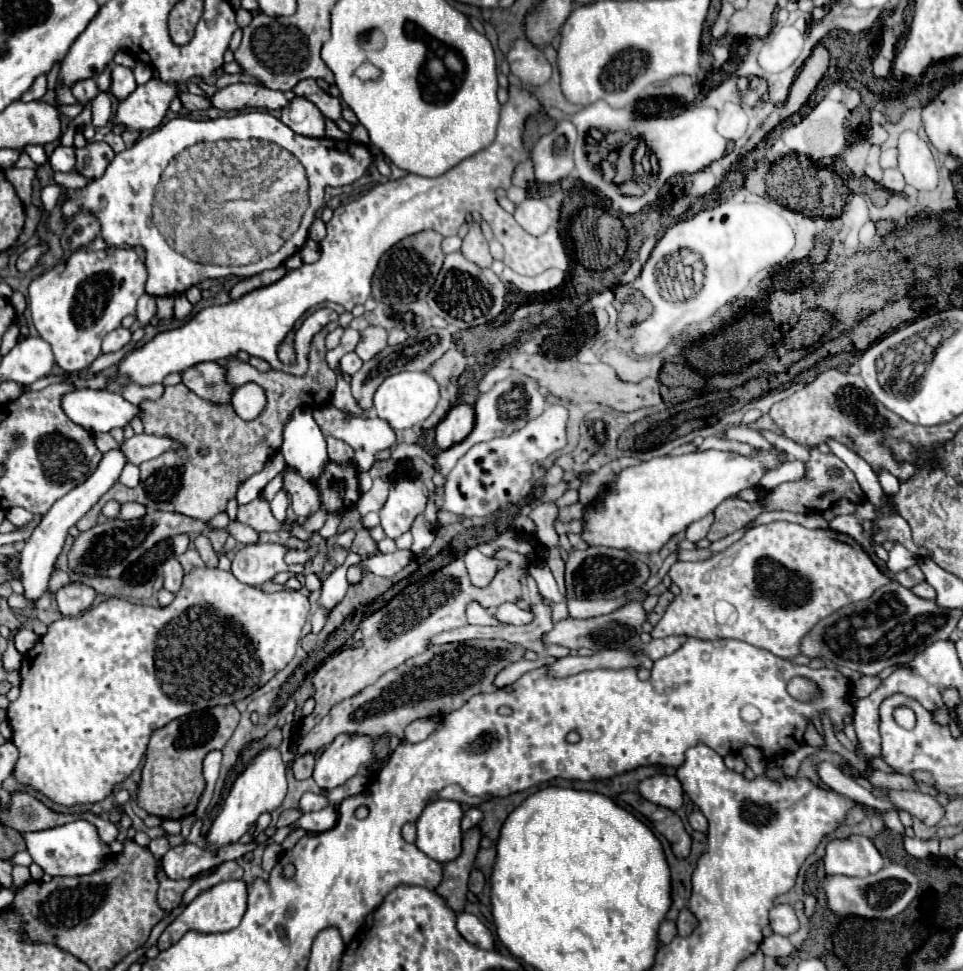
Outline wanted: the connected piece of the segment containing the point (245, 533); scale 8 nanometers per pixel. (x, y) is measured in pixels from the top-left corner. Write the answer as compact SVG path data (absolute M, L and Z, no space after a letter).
M230 521L226 525L226 531L240 543L256 543L258 541L258 533L254 529L248 529L248 525L244 525L240 521Z

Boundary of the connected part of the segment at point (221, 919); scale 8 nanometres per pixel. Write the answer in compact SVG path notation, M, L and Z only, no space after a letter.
M222 881L212 889L200 893L160 935L158 949L168 949L170 945L178 943L186 931L198 933L222 933L234 929L246 911L246 883L244 881Z

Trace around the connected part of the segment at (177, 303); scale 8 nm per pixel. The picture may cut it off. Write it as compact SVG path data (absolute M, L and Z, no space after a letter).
M178 295L174 299L174 319L186 319L192 313L192 305L184 295Z

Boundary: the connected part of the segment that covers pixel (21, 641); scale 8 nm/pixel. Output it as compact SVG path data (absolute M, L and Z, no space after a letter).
M18 633L18 637L16 637L18 653L24 655L36 641L38 641L38 635L36 635L36 633Z

